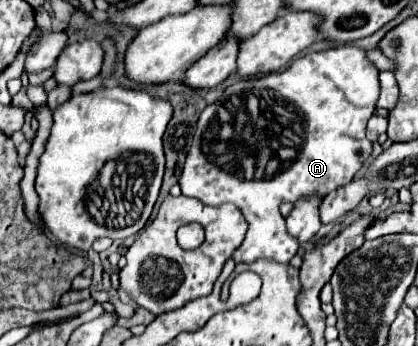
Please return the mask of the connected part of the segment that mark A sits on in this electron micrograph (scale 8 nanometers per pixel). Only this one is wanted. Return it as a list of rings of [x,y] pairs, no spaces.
[[[344,44],[344,46],[338,46],[338,48],[328,48],[328,50],[322,50],[322,52],[308,52],[304,54],[302,58],[294,60],[292,66],[288,66],[286,70],[282,72],[272,72],[272,74],[264,74],[260,78],[244,78],[244,80],[238,80],[234,82],[232,86],[228,86],[222,94],[220,100],[216,100],[214,104],[206,106],[204,112],[200,114],[200,120],[198,120],[198,130],[194,134],[194,140],[192,140],[192,148],[188,148],[188,156],[186,156],[186,164],[184,164],[184,170],[182,170],[182,176],[178,180],[180,188],[182,188],[182,194],[184,196],[192,196],[192,198],[198,198],[200,202],[204,204],[210,204],[210,206],[218,206],[218,204],[234,204],[236,208],[242,210],[246,222],[250,224],[248,226],[248,232],[246,232],[246,240],[244,244],[236,250],[234,254],[234,260],[236,262],[254,262],[256,258],[268,258],[268,260],[276,260],[276,262],[290,262],[290,258],[298,252],[298,240],[294,236],[288,234],[286,230],[286,222],[284,222],[284,216],[280,214],[280,204],[282,202],[296,202],[302,194],[320,194],[320,196],[326,196],[328,192],[340,188],[340,184],[348,184],[354,174],[362,168],[364,160],[370,156],[372,152],[372,142],[366,138],[366,122],[370,120],[370,116],[374,114],[374,108],[376,108],[376,100],[378,100],[378,94],[380,94],[380,82],[378,82],[378,68],[368,60],[366,56],[366,50],[354,46],[354,44]]]

